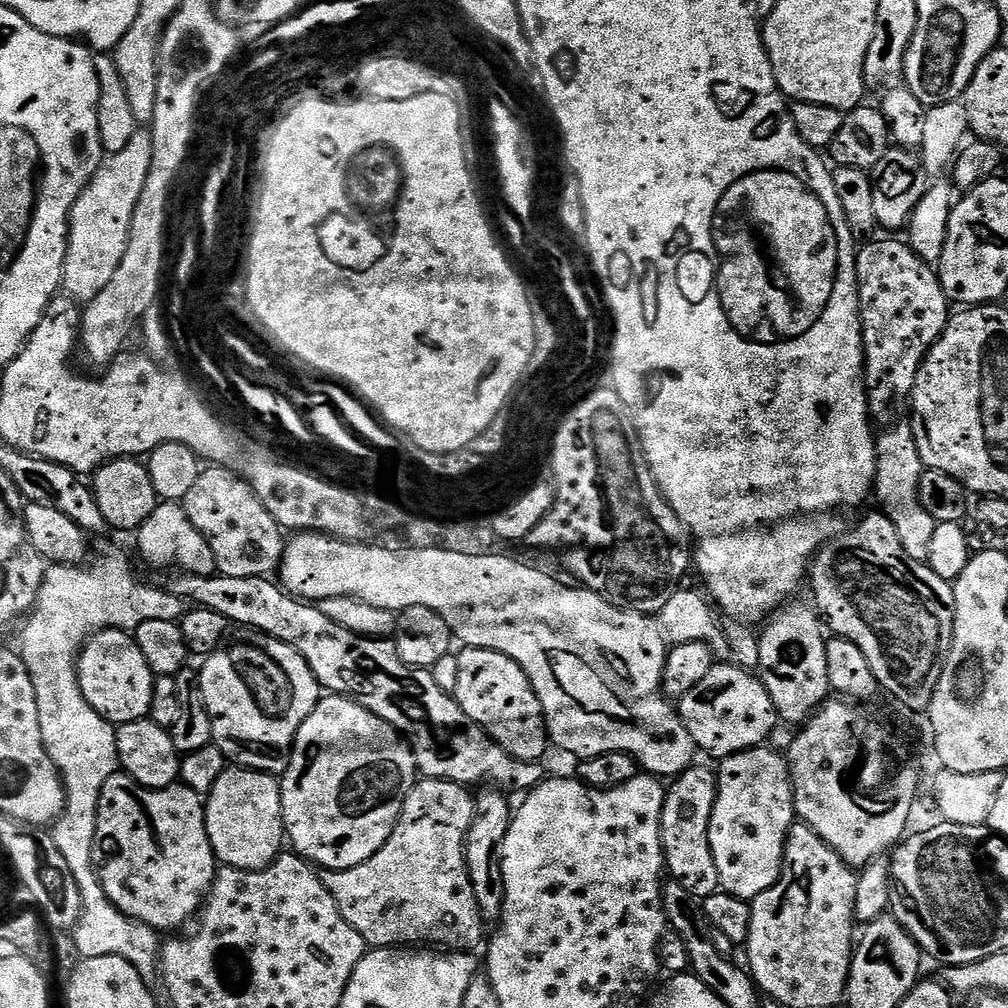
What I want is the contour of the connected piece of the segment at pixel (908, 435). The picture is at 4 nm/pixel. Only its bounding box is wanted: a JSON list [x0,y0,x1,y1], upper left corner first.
[874,423,937,561]

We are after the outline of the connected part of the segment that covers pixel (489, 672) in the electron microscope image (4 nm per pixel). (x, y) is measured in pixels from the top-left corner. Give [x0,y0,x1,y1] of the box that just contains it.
[454,647,550,761]

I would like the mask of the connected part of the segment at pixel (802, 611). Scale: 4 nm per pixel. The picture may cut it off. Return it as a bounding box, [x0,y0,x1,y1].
[755,602,830,726]

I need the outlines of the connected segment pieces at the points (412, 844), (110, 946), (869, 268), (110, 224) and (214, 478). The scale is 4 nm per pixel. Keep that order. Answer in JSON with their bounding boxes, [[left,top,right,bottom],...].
[[320,779,482,950],[18,544,190,989],[856,239,950,417],[62,130,151,302],[182,466,285,578]]

